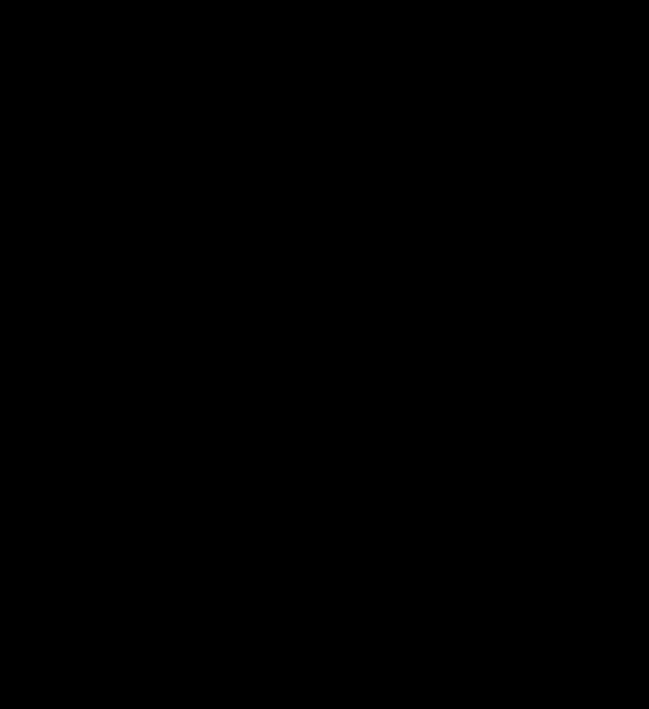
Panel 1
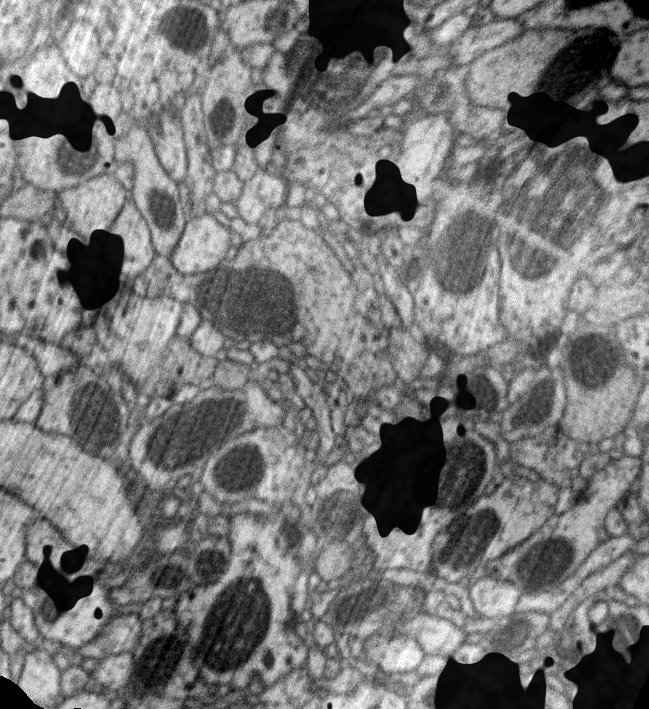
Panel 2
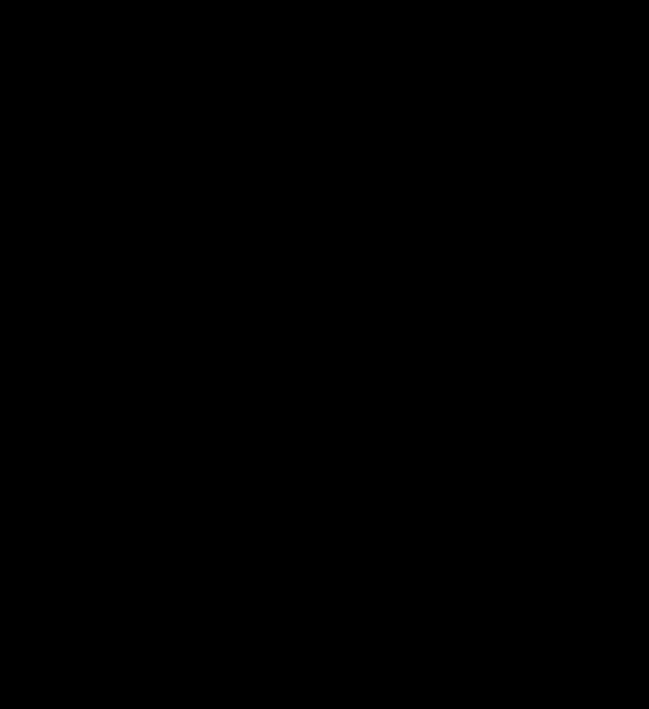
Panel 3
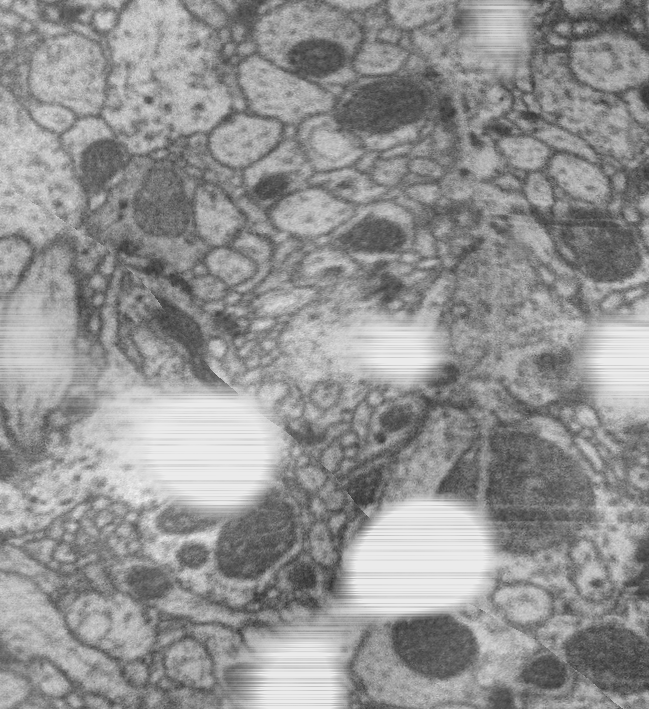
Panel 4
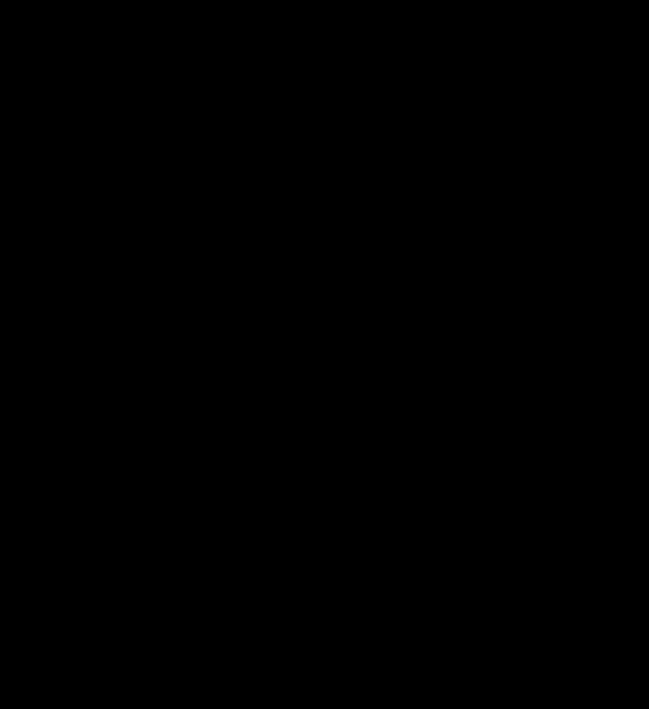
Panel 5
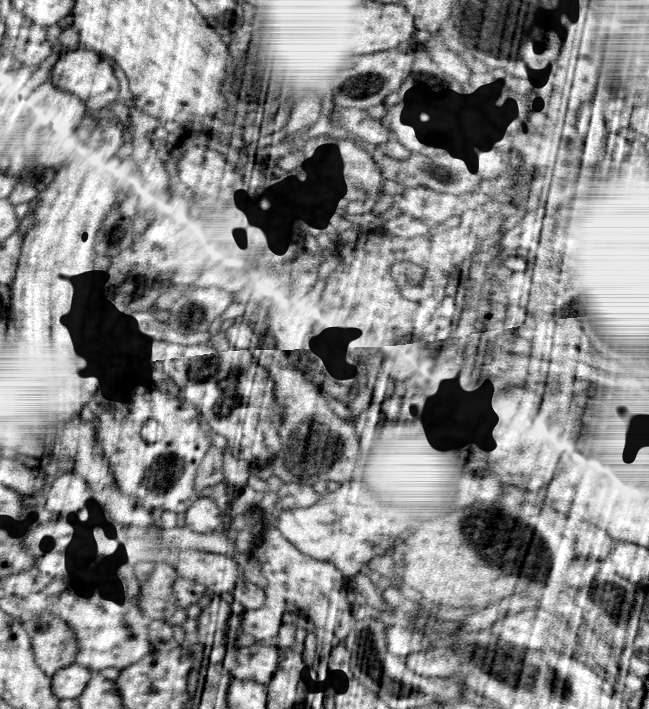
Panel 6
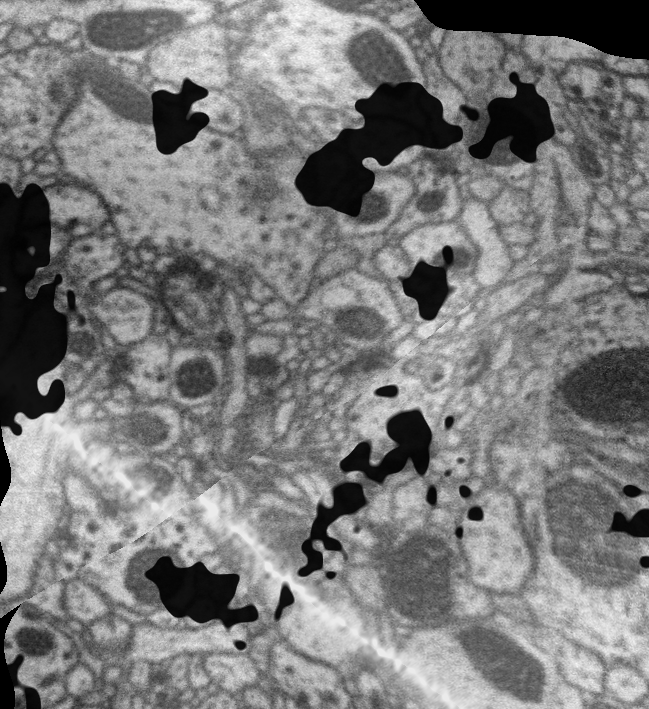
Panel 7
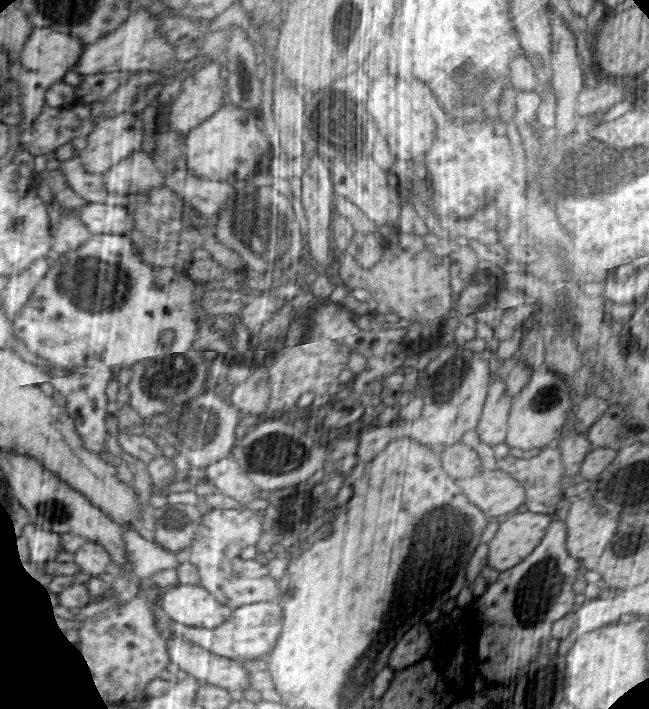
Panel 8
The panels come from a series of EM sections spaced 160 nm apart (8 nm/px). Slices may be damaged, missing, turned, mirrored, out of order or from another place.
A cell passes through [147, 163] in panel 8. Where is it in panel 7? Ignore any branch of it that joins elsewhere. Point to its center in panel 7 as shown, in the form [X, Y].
[148, 642]

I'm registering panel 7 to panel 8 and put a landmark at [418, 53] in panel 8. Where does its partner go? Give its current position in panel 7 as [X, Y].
[579, 599]

